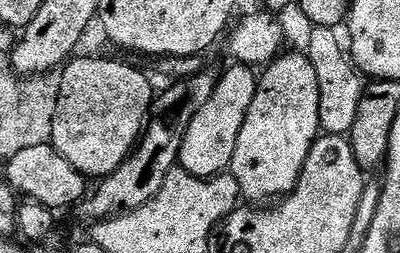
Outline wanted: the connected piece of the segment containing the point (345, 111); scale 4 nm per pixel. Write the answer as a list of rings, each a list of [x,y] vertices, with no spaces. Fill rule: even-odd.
[[[312,26],[307,30],[309,32],[306,55],[314,66],[314,74],[318,74],[320,131],[329,136],[347,137],[354,126],[354,117],[358,115],[358,102],[362,102],[362,94],[366,87],[365,81],[362,79],[360,69],[352,63],[351,55],[346,51],[341,33],[337,29]]]

